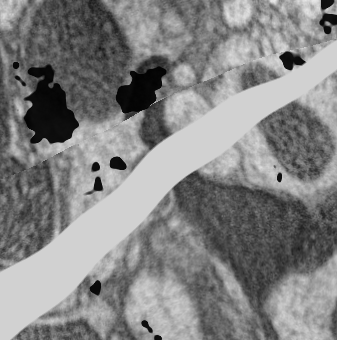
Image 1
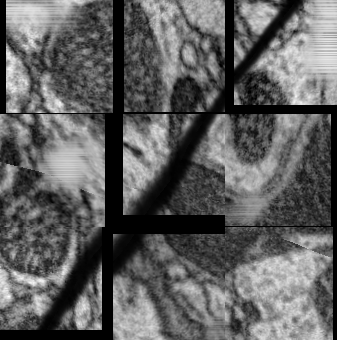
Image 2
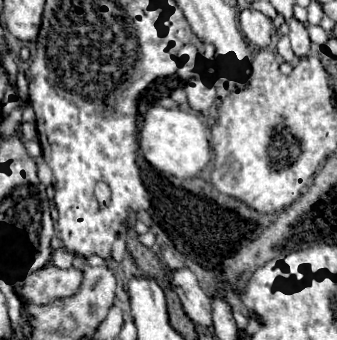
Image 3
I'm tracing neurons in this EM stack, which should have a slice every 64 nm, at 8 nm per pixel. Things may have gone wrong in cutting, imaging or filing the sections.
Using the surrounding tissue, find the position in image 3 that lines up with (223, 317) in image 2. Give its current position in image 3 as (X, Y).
(219, 319)

